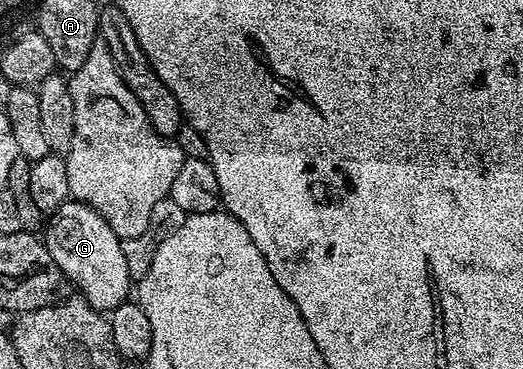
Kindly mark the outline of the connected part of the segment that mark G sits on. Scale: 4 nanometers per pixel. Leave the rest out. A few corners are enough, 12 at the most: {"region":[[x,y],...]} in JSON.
{"region":[[67,199],[48,255],[93,309],[131,296],[122,238]]}

